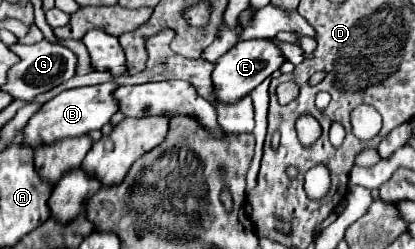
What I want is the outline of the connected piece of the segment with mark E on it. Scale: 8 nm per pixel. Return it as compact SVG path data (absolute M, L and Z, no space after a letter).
M247 40L235 44L227 54L223 54L213 70L213 98L217 102L237 102L241 96L249 96L265 78L269 78L283 64L283 54L271 40Z

